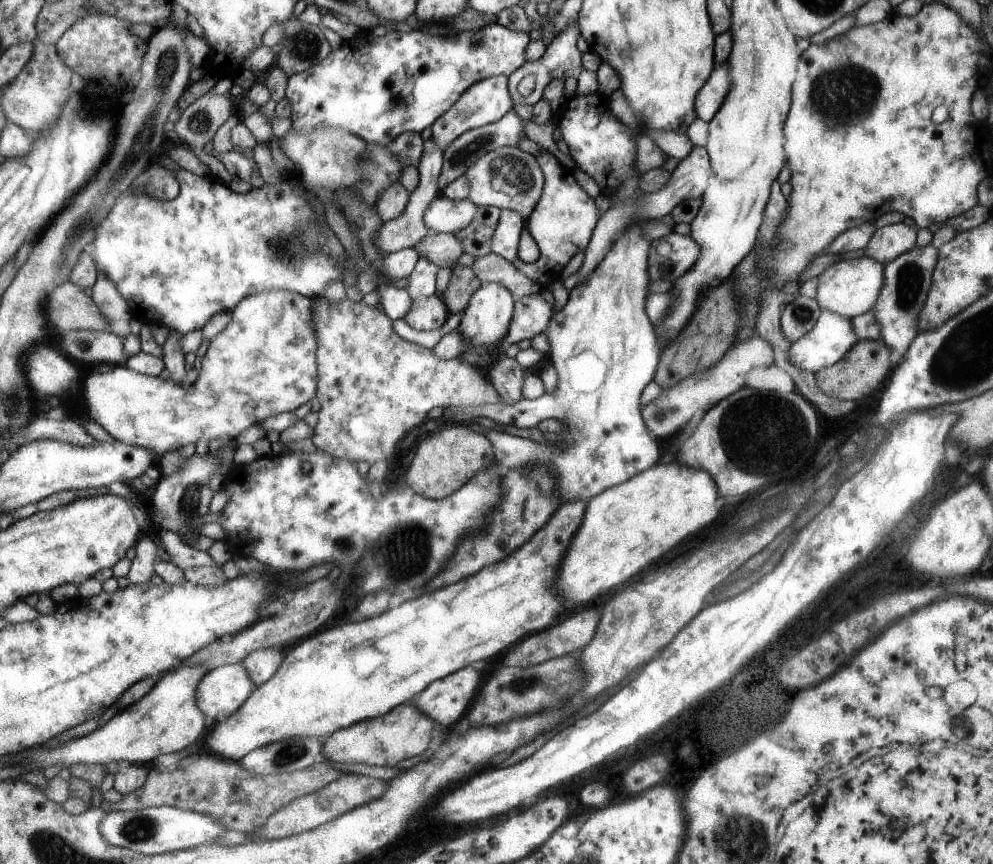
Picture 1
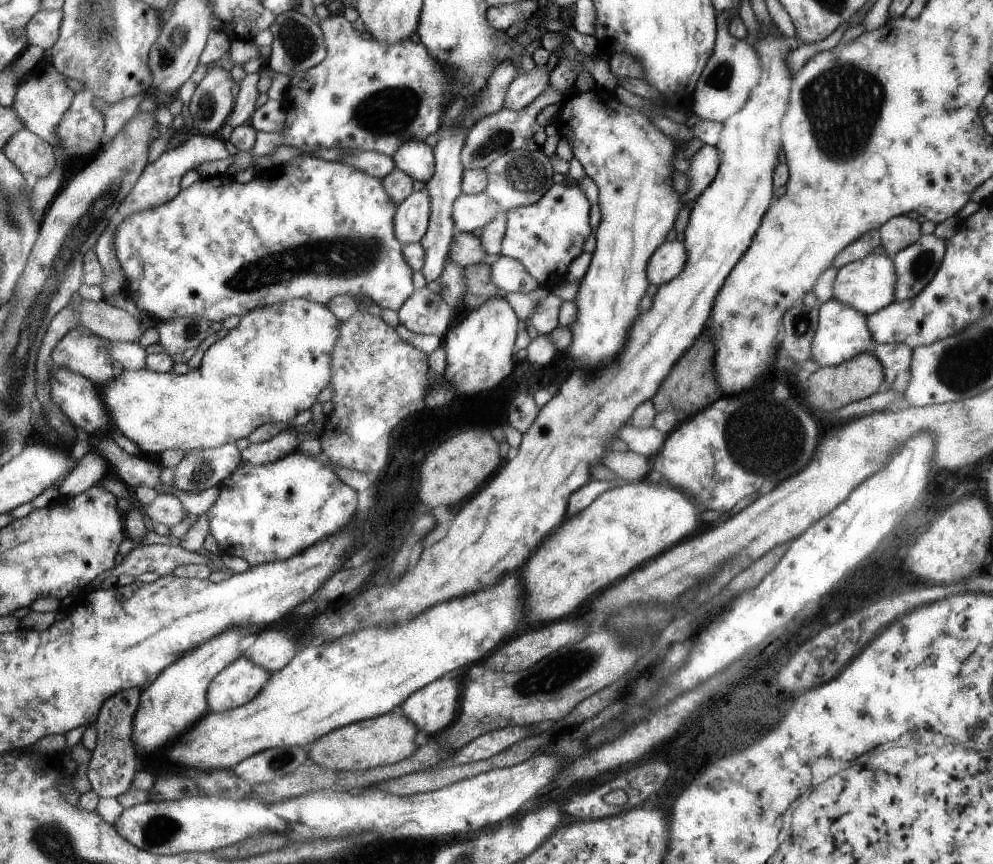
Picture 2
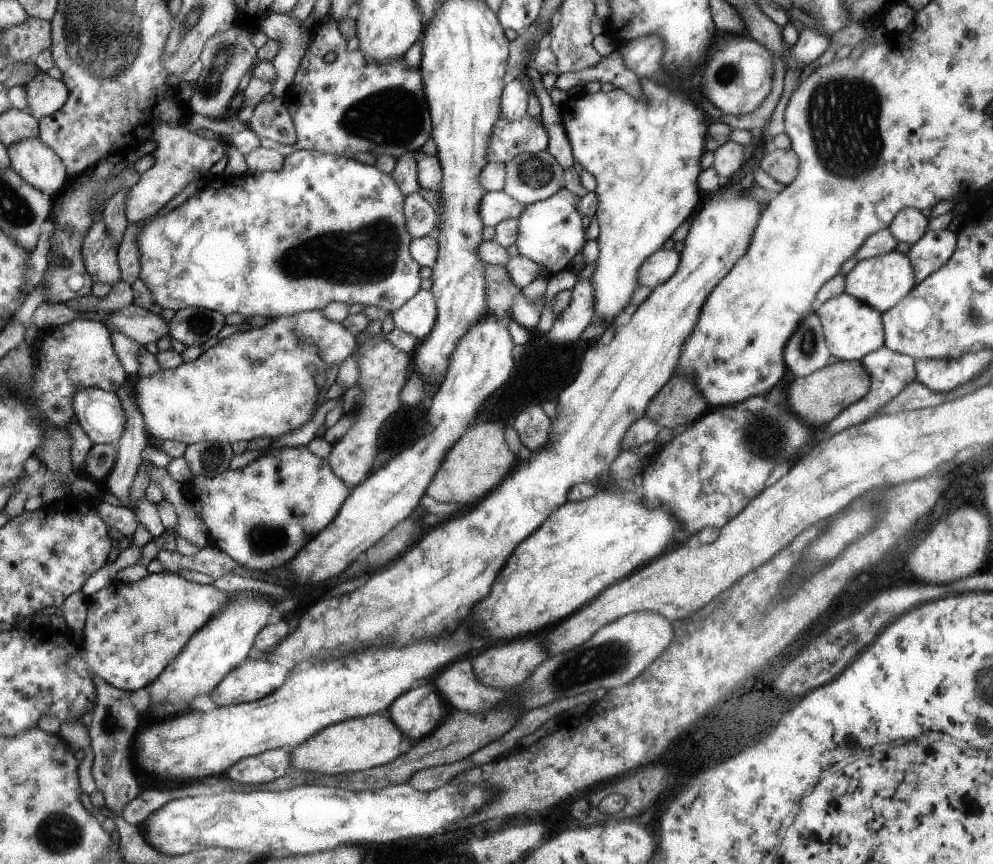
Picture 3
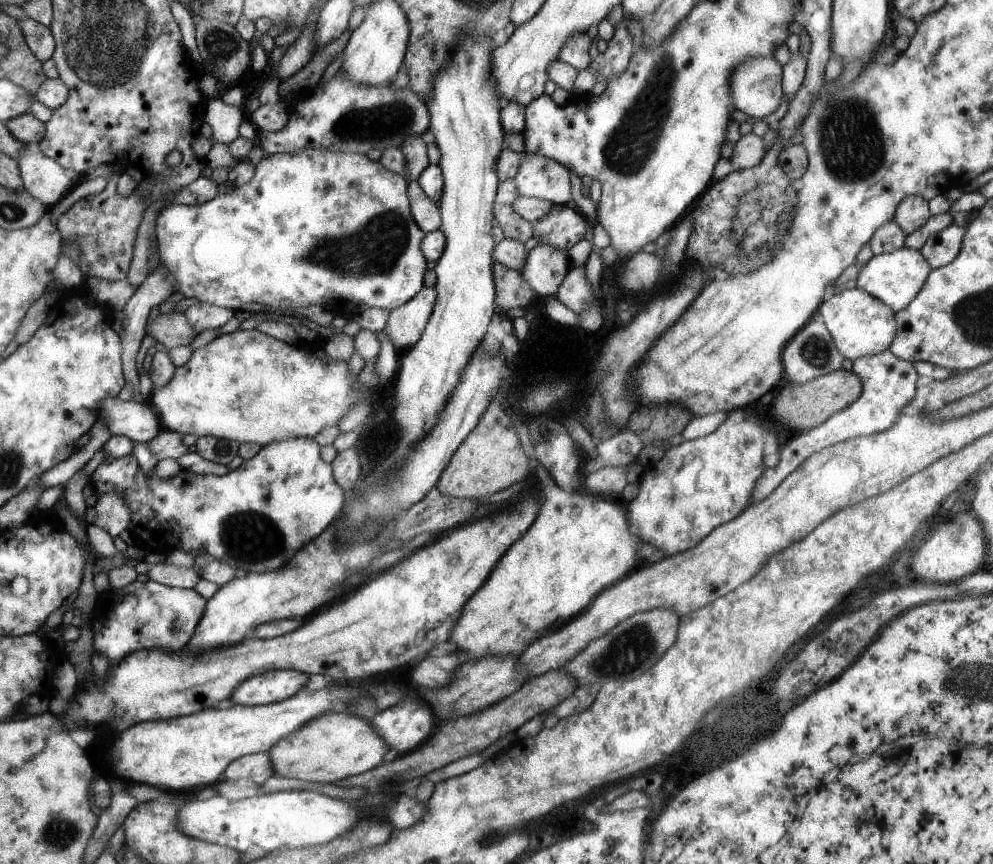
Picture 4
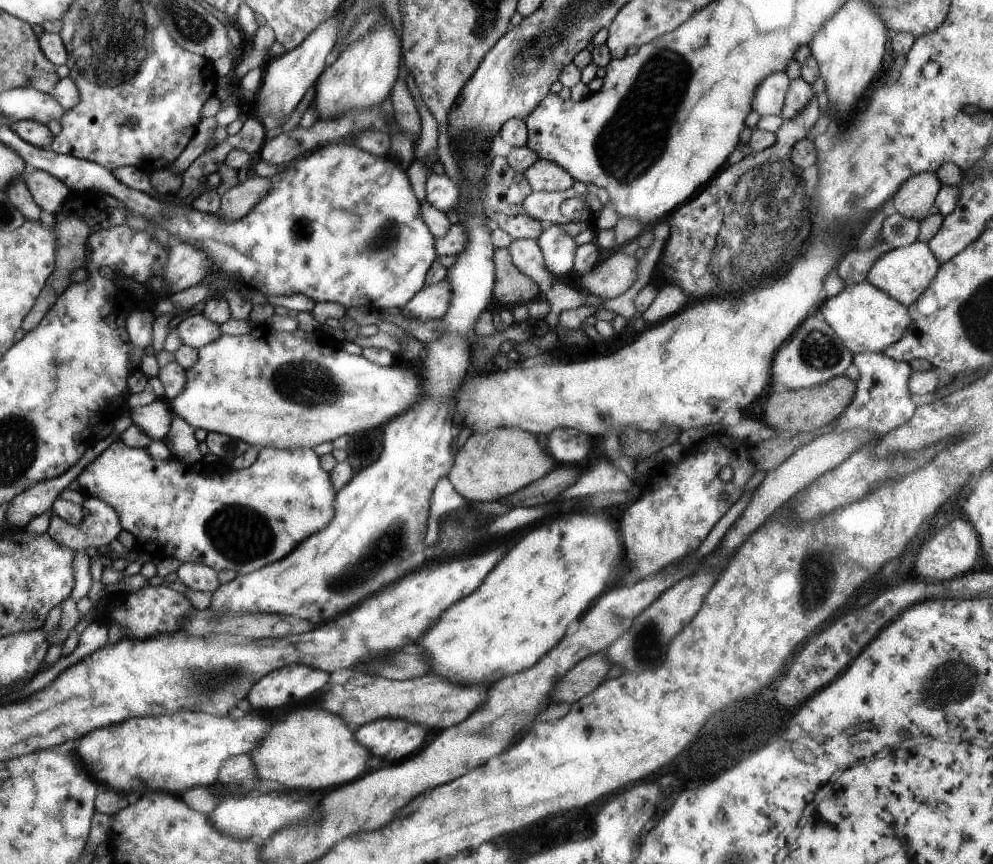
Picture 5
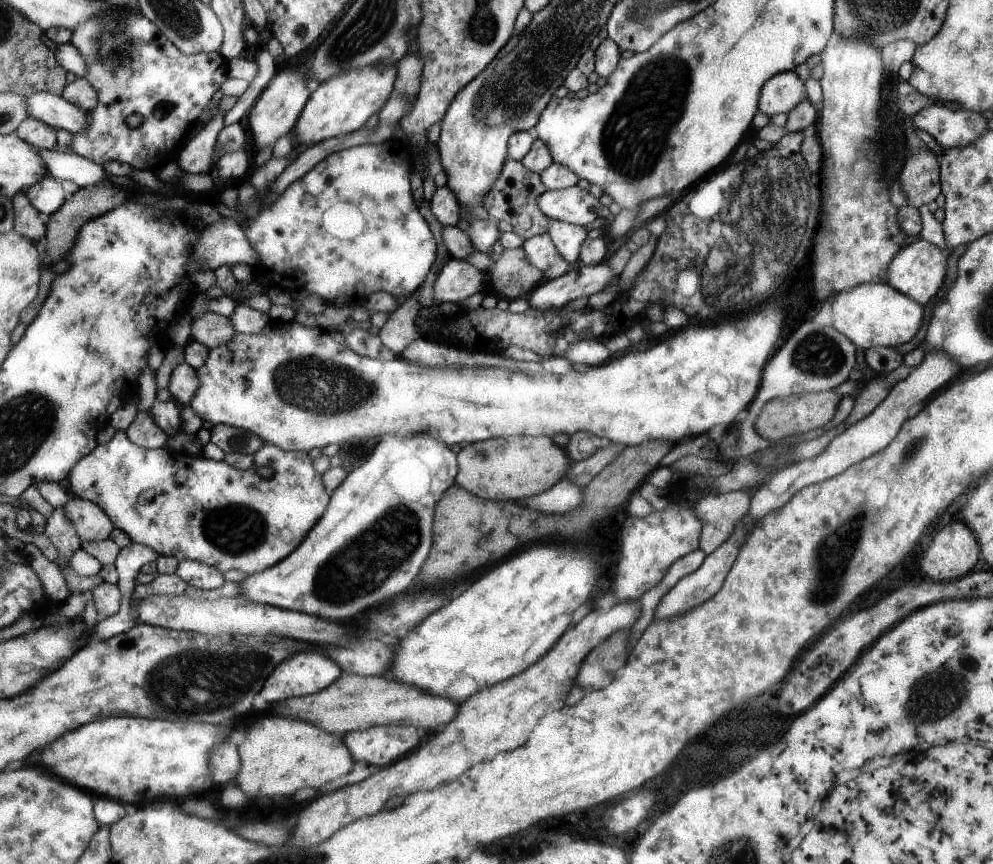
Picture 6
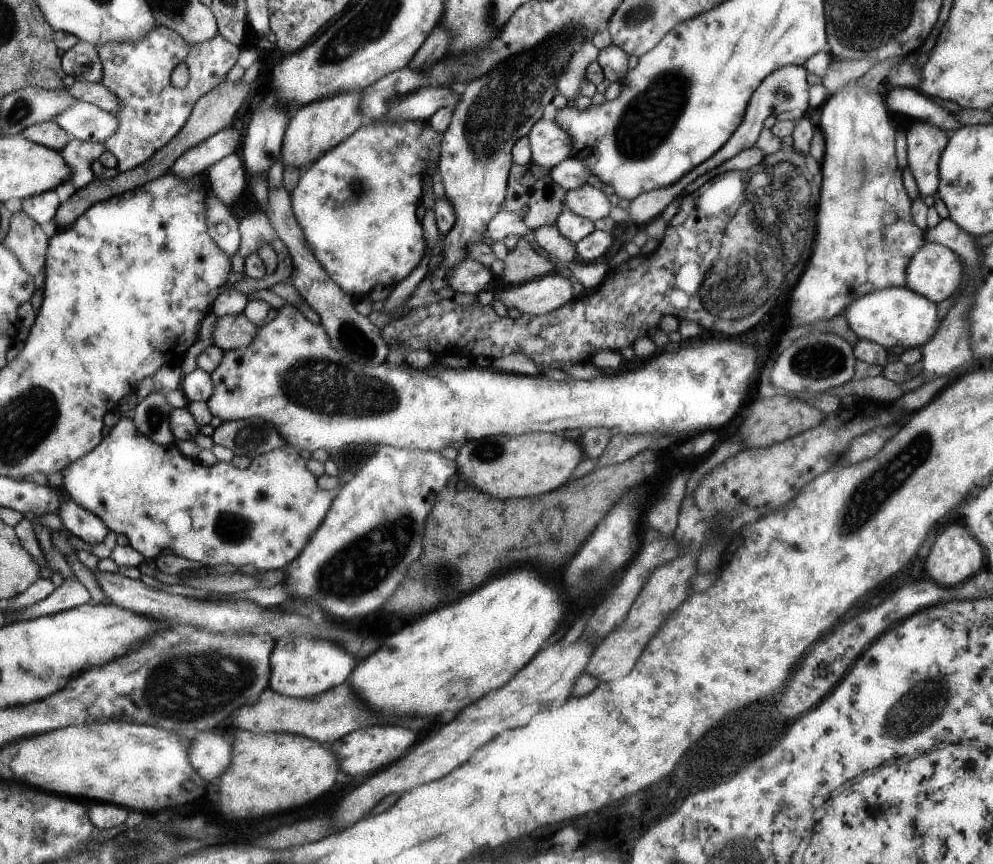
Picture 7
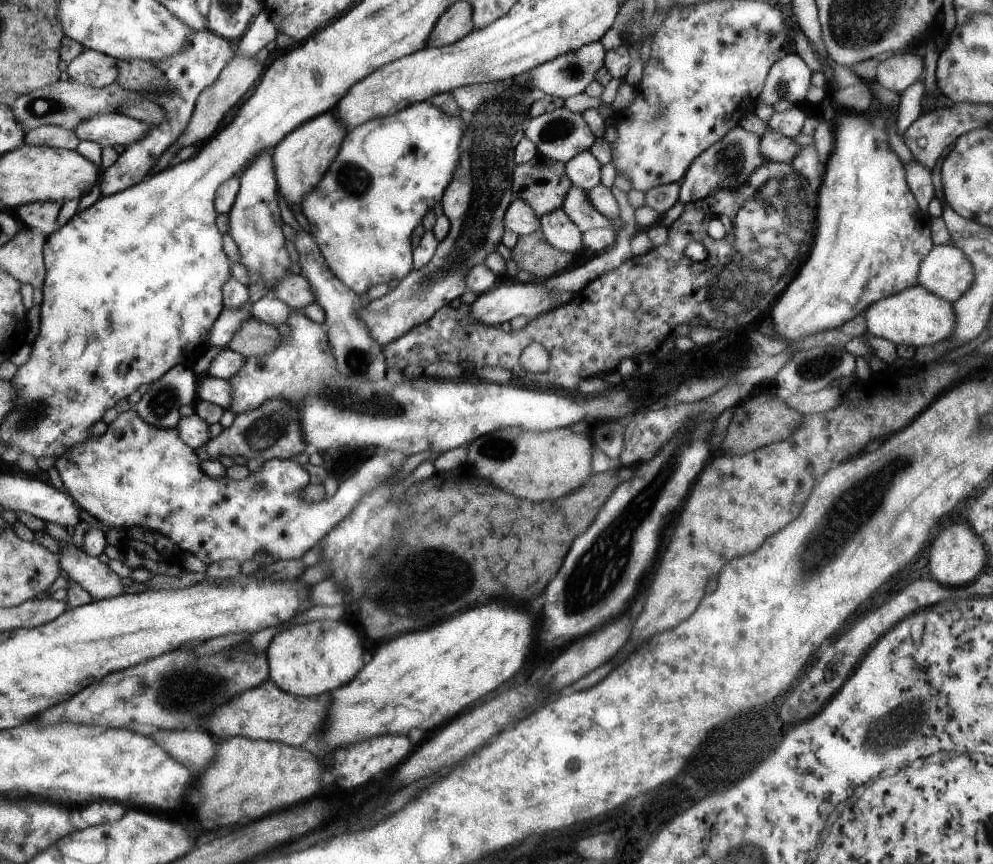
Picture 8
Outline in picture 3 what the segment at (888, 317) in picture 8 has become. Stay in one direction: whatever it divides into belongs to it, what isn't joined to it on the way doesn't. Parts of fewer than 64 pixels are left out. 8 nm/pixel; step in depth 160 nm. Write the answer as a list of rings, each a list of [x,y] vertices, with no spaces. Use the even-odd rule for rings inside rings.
[[[841,293],[825,300],[815,312],[821,319],[828,351],[839,361],[861,361],[866,354],[885,345],[882,313],[850,294]]]

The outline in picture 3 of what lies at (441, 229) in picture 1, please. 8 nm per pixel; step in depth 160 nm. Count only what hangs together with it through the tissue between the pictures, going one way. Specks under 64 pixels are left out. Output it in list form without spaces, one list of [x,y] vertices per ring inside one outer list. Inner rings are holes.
[[[487,191],[478,207],[483,226],[494,227],[505,219],[517,219],[526,207],[511,198],[505,191]]]

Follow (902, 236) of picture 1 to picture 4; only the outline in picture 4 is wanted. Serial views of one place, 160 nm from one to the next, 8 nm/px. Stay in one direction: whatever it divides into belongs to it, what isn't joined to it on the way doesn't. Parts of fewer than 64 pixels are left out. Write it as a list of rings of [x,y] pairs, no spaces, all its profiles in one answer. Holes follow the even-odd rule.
[[[907,195],[898,202],[893,220],[906,235],[917,230],[930,217],[927,202],[921,195]]]

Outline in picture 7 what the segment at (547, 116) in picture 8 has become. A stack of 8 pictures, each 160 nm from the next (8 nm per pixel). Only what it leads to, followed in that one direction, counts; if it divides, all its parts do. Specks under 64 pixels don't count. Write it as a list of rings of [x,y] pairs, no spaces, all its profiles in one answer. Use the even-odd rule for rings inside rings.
[[[541,118],[531,125],[527,134],[530,142],[531,162],[550,169],[571,156],[570,136],[551,119]]]

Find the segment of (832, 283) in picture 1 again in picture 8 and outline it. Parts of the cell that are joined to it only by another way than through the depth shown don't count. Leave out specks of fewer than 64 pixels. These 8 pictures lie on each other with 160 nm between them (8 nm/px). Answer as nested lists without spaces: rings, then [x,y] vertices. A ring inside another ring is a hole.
[[[950,243],[934,246],[918,266],[920,284],[950,303],[970,288],[974,274],[966,254]]]

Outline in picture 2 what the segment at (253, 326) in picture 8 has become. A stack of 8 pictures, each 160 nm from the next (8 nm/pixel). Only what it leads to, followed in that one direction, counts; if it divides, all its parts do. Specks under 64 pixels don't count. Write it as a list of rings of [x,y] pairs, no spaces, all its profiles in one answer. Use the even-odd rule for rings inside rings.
[[[82,298],[77,324],[89,327],[95,334],[109,341],[136,343],[145,334],[145,328],[138,316],[122,308],[102,301]]]

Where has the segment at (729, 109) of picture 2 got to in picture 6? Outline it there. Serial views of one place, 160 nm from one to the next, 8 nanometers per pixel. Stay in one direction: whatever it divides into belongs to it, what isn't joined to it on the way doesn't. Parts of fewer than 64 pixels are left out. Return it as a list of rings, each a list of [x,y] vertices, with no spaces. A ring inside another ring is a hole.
[[[793,70],[775,73],[762,85],[758,110],[768,117],[788,113],[804,96],[804,81]]]

